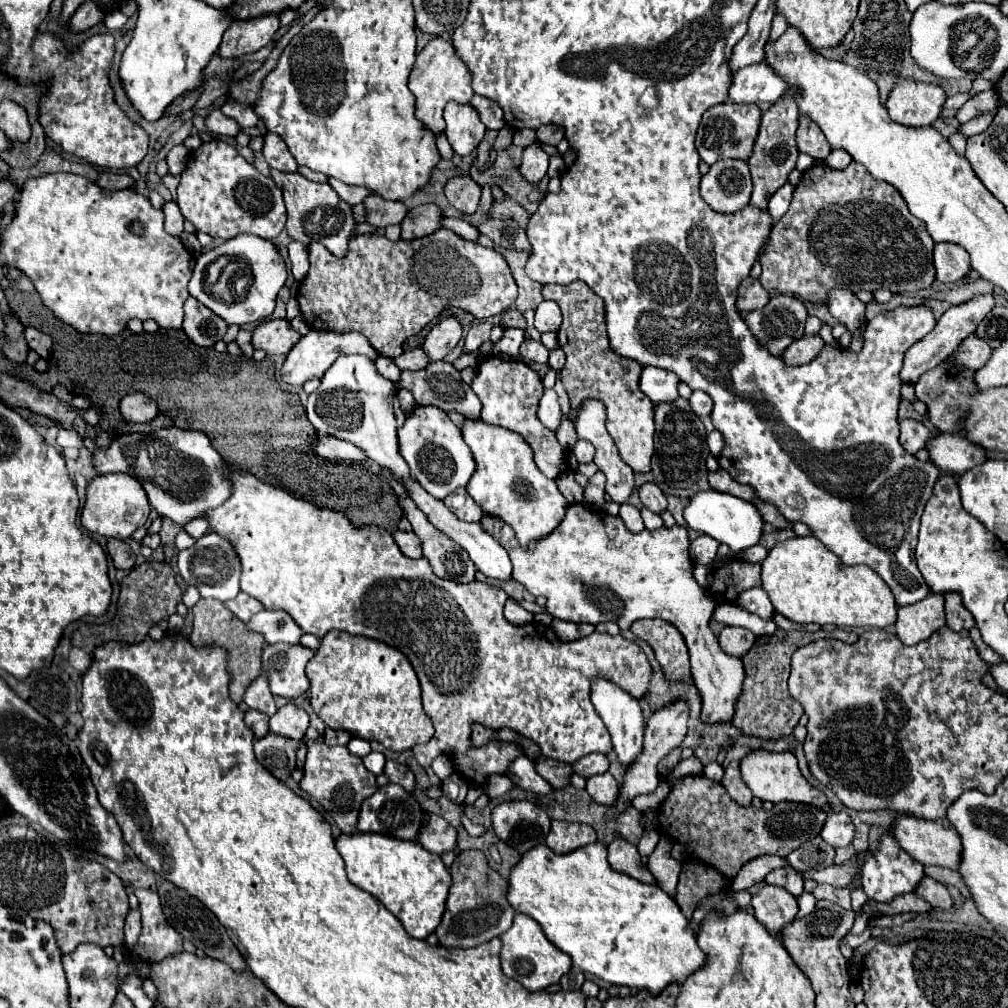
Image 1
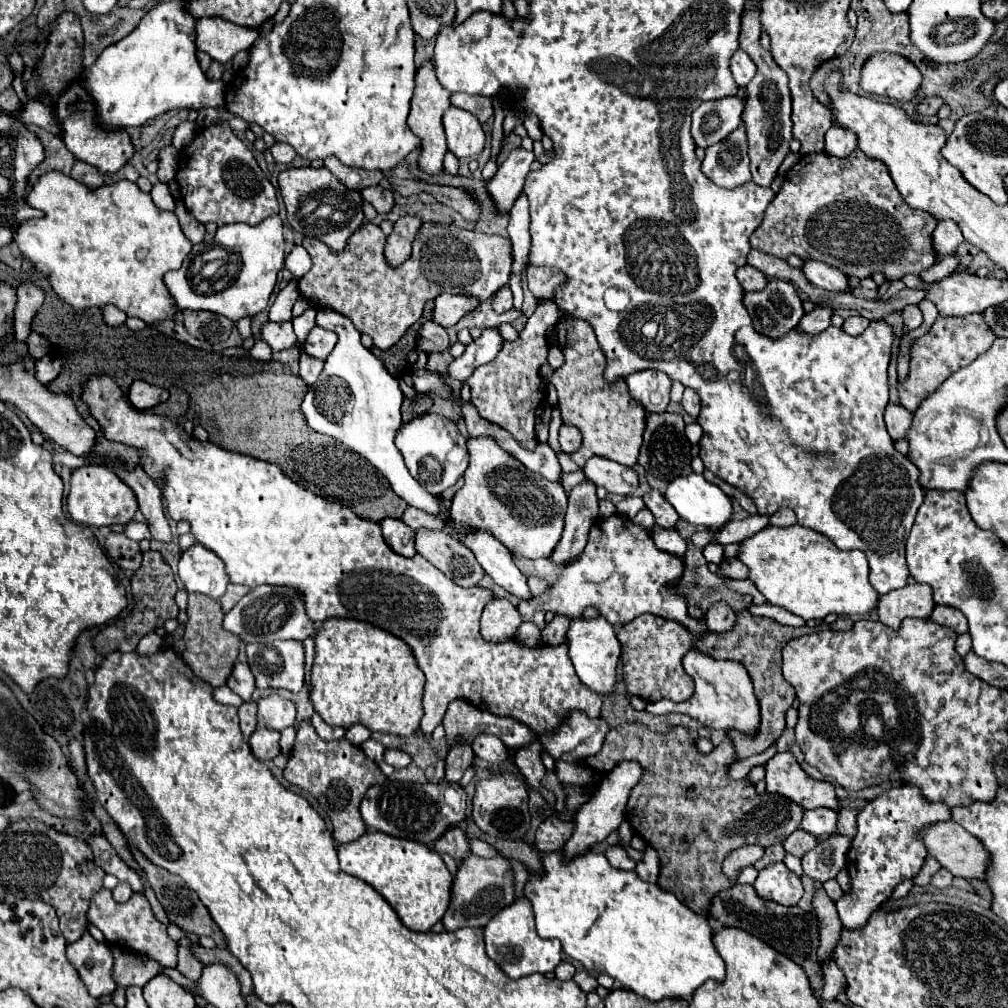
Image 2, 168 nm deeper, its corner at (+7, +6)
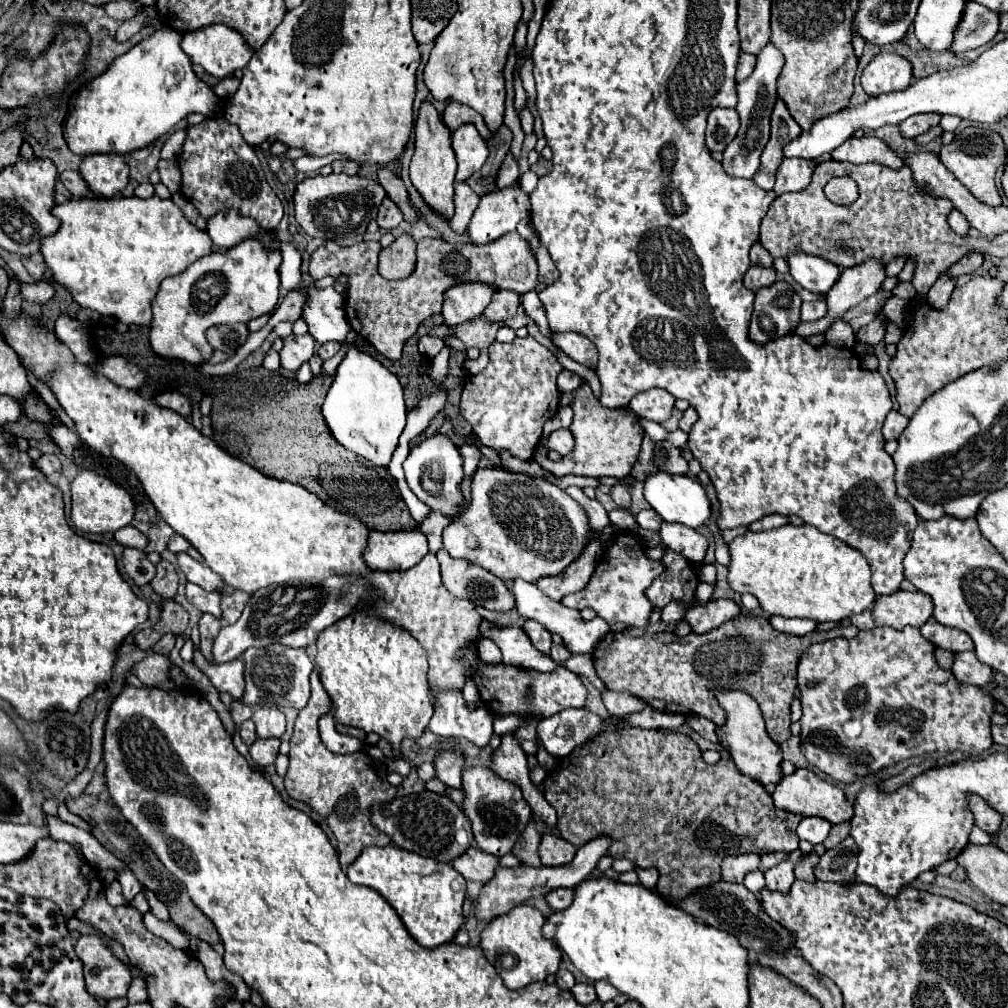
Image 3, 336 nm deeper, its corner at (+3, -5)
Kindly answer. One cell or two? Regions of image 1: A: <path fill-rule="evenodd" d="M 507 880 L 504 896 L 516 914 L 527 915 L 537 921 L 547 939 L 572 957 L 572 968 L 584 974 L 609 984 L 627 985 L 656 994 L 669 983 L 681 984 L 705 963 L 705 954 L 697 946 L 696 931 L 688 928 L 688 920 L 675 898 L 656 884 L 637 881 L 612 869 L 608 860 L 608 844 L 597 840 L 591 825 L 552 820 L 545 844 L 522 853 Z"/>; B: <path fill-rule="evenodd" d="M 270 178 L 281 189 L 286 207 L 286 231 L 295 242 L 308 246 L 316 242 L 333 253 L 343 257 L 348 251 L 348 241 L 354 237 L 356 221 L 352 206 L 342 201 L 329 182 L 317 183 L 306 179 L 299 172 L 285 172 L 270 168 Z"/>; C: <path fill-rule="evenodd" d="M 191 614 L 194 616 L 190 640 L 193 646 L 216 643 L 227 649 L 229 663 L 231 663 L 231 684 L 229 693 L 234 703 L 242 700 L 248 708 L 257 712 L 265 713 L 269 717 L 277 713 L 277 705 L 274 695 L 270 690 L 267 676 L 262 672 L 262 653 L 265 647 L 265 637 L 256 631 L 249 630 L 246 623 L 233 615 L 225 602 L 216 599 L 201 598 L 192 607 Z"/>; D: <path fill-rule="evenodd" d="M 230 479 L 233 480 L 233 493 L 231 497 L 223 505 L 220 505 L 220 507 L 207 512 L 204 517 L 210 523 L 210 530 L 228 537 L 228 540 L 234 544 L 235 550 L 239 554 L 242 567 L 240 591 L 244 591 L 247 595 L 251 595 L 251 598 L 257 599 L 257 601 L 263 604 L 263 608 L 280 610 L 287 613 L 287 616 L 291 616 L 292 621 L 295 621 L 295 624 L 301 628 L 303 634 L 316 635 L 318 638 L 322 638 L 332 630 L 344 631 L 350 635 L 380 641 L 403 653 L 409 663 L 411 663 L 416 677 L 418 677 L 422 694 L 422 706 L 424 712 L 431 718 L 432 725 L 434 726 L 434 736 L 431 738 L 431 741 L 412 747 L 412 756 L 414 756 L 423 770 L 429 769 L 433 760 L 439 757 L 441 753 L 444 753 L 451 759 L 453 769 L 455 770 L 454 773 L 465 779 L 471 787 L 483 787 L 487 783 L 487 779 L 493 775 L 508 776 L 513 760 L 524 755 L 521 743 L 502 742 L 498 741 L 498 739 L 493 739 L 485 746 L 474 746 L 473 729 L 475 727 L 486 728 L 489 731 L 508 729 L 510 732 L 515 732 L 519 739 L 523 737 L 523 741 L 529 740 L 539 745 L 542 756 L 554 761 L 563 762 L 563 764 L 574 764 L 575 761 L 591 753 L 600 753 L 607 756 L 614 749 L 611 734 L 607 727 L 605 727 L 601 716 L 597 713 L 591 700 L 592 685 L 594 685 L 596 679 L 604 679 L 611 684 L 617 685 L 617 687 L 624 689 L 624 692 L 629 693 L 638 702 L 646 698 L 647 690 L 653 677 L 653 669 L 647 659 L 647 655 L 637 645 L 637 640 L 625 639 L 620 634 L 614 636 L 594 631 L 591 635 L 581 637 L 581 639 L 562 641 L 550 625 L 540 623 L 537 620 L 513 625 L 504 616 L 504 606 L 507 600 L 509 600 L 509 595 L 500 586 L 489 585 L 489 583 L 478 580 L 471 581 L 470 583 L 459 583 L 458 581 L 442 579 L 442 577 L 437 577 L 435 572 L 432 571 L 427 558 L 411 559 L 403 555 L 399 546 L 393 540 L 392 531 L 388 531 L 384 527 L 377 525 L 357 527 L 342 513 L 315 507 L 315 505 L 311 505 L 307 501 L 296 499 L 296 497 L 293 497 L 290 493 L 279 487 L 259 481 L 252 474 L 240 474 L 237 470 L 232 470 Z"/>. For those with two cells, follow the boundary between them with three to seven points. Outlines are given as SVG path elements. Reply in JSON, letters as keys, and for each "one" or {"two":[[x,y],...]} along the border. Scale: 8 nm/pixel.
{"A":{"two":[[596,840],[566,853],[557,853],[545,844]]},"B":"one","C":{"two":[[262,672],[245,689],[242,700]]},"D":"one"}

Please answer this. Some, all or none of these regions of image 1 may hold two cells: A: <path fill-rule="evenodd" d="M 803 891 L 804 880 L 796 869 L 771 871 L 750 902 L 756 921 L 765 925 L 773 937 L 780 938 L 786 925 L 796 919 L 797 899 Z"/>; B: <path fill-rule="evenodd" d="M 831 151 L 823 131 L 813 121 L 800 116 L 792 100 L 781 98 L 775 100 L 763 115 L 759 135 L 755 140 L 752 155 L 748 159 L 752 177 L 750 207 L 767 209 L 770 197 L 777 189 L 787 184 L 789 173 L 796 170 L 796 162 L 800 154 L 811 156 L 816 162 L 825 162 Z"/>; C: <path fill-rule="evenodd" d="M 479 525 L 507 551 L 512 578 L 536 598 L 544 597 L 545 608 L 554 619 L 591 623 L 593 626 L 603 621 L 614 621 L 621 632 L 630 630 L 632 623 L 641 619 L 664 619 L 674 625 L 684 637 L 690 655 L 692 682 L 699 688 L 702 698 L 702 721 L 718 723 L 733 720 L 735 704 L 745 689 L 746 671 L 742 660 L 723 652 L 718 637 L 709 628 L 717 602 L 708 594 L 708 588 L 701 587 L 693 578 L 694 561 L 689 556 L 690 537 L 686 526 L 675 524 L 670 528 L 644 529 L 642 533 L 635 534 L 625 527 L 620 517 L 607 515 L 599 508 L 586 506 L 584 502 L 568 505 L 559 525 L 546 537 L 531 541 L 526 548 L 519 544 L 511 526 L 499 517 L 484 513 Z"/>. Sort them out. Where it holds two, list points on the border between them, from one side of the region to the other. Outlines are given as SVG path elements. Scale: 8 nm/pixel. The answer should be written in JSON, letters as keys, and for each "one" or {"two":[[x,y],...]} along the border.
{"A":{"two":[[764,884],[770,883],[782,887],[796,900]]},"B":{"two":[[800,116],[795,131],[795,146],[800,153]]},"C":"one"}

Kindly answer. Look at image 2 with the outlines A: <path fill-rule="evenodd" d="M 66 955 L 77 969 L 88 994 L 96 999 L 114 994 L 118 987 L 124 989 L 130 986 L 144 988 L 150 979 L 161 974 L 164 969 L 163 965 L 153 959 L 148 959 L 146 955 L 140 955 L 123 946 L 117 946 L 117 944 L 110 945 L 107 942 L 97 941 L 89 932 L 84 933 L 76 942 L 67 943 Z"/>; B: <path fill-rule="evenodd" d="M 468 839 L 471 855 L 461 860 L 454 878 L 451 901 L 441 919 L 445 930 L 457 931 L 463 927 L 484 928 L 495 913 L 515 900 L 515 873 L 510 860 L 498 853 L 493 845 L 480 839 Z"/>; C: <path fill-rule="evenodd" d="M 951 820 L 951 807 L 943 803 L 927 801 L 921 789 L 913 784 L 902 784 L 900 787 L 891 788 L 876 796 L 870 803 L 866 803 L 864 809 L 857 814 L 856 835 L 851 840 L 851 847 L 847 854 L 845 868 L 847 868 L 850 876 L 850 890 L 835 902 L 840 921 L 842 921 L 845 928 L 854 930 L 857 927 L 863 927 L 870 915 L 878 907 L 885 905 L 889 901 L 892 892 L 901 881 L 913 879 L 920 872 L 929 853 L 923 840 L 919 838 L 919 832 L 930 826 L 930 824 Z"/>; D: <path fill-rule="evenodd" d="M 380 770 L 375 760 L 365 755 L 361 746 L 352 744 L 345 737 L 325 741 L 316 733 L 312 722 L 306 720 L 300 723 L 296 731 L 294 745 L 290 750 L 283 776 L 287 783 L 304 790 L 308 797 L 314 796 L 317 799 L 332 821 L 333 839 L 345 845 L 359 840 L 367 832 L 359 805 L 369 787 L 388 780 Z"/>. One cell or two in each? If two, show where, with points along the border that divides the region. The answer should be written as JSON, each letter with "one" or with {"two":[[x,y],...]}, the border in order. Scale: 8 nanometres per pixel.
{"A":{"two":[[112,945],[110,948],[113,956],[112,977],[118,986]]},"B":{"two":[[471,854],[488,858],[498,854]]},"C":"one","D":"one"}

